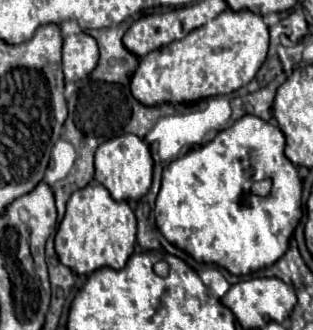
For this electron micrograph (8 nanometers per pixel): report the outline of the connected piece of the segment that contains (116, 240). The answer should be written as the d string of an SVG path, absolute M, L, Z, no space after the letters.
M90 183L70 195L54 243L60 261L78 275L88 275L102 267L122 269L136 245L136 215L126 201L114 201L106 187Z

